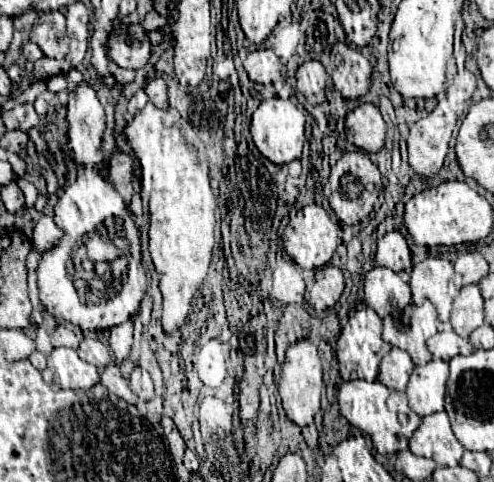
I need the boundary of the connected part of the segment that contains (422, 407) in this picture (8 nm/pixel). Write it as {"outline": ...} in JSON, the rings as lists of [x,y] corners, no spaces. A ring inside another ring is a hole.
{"outline":[[[432,359],[422,367],[414,367],[414,373],[406,387],[410,407],[420,417],[444,411],[446,381],[448,381],[448,363],[442,359]]]}

